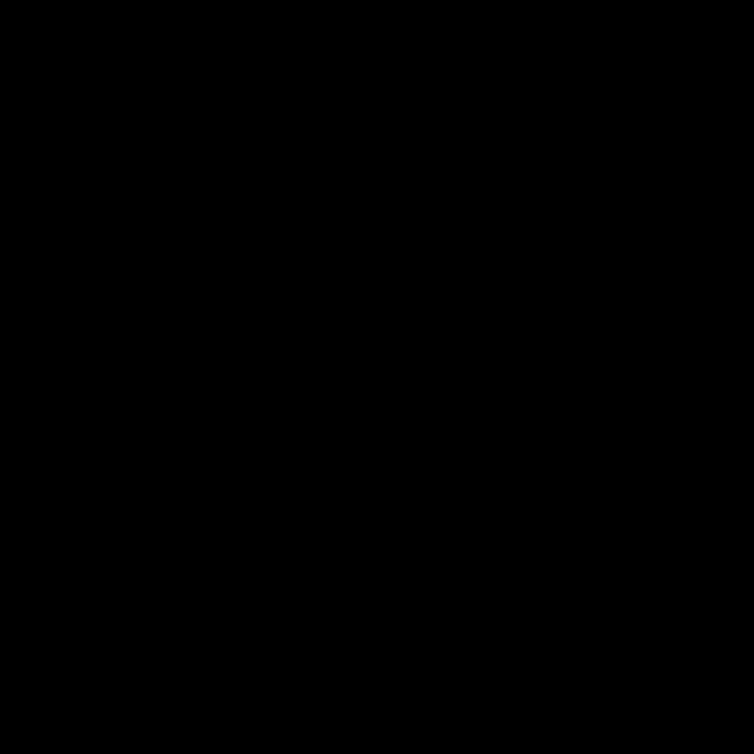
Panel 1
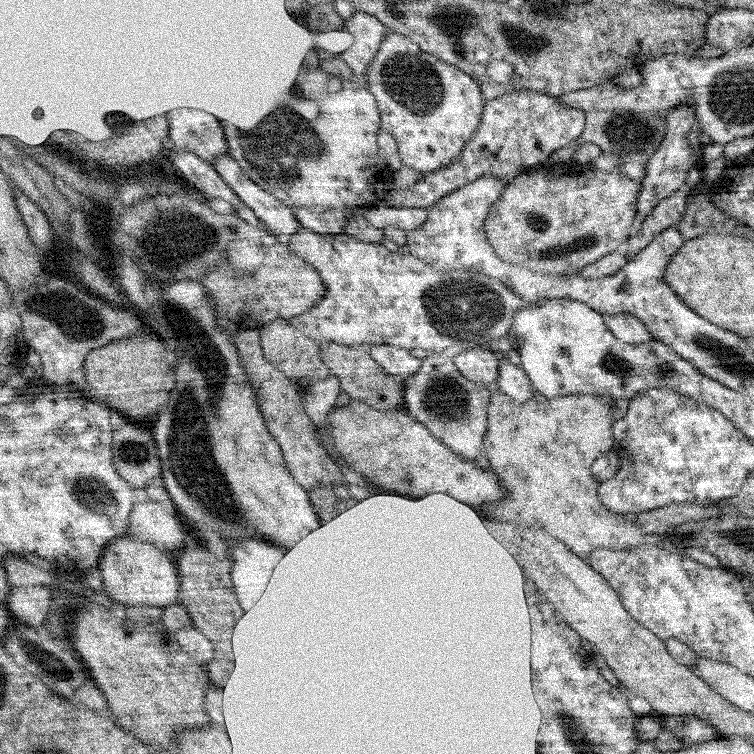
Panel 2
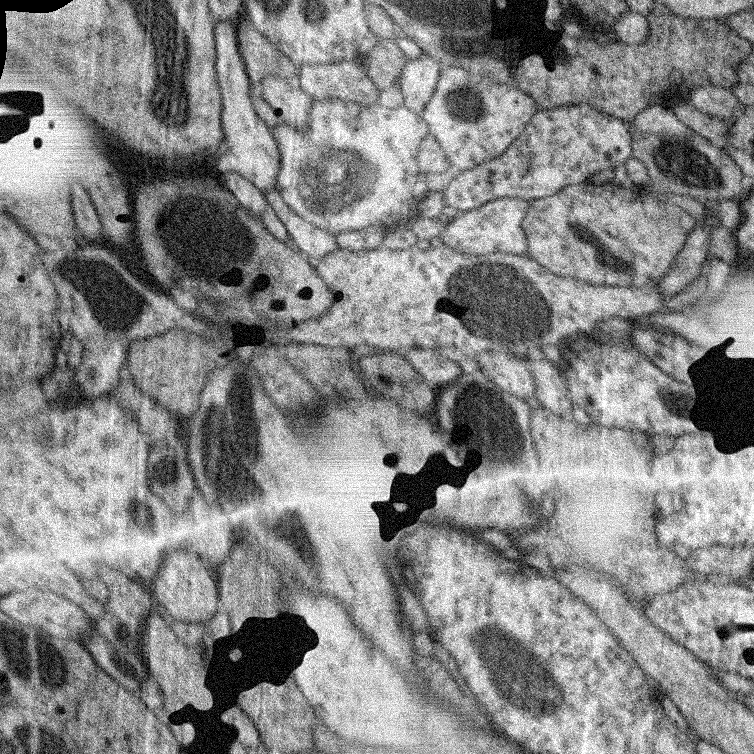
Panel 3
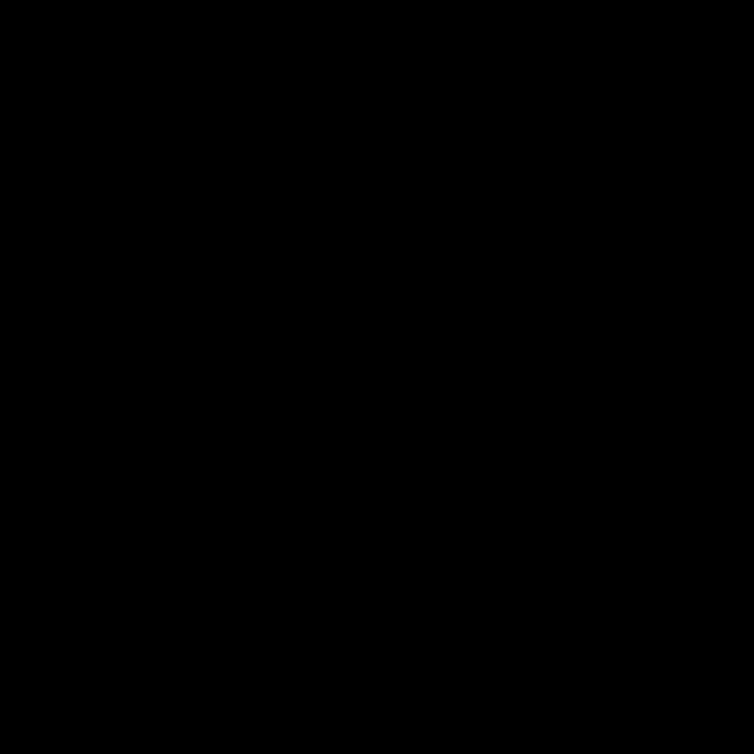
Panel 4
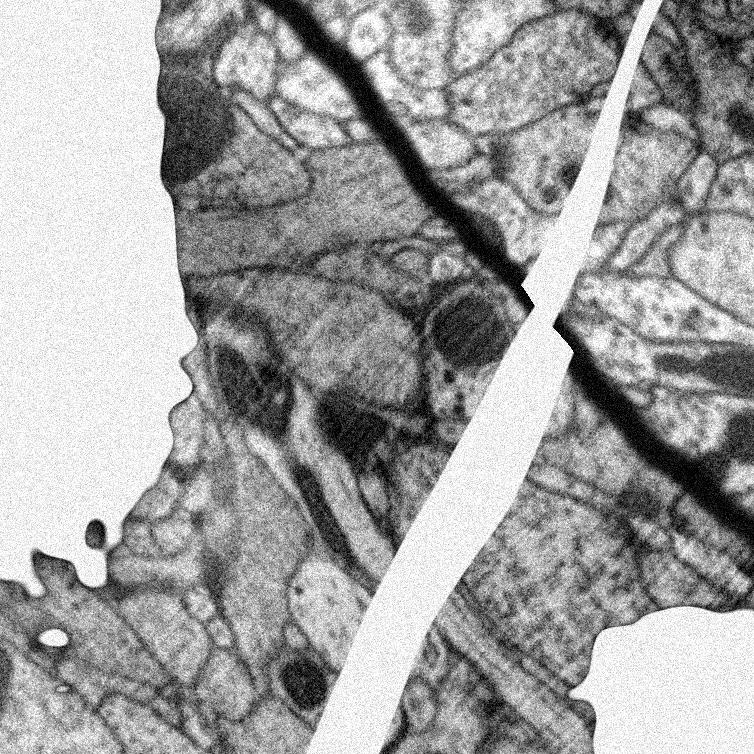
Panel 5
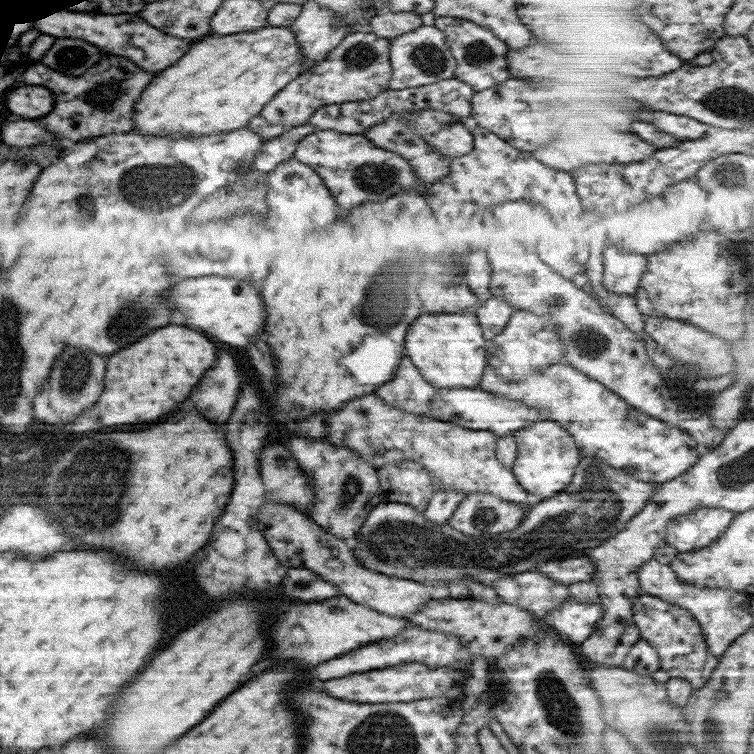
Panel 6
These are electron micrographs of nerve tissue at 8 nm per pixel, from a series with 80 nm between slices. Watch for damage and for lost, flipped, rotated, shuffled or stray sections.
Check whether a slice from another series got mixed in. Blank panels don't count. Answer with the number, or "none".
6

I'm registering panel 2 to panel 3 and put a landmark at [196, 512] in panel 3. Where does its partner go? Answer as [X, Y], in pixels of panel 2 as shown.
[161, 502]

